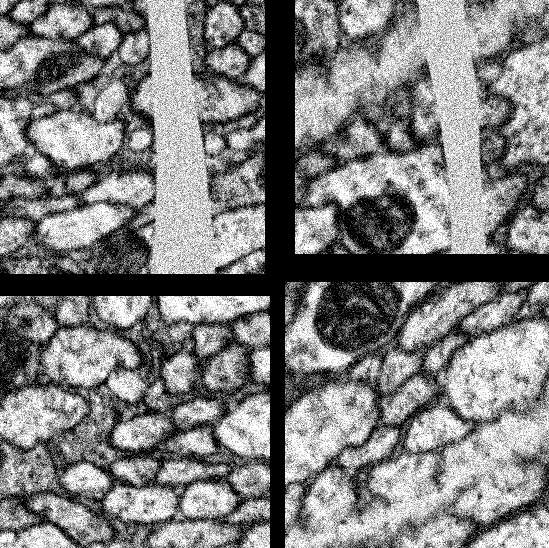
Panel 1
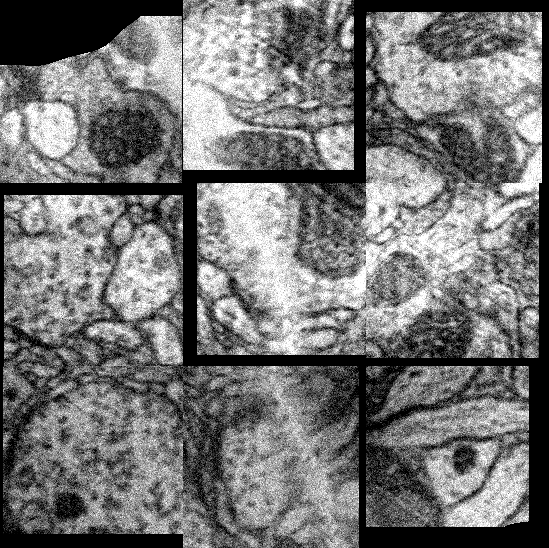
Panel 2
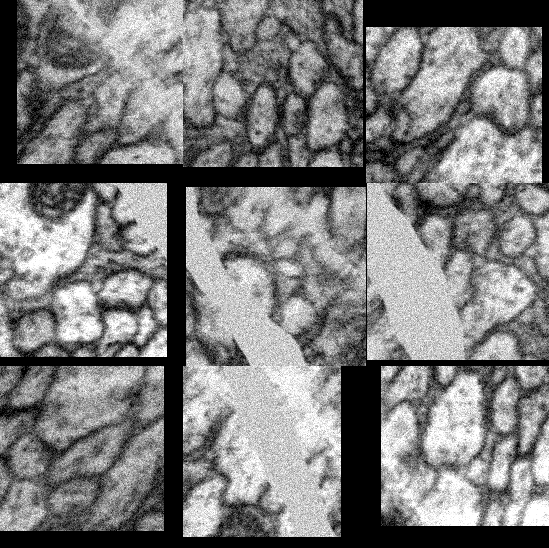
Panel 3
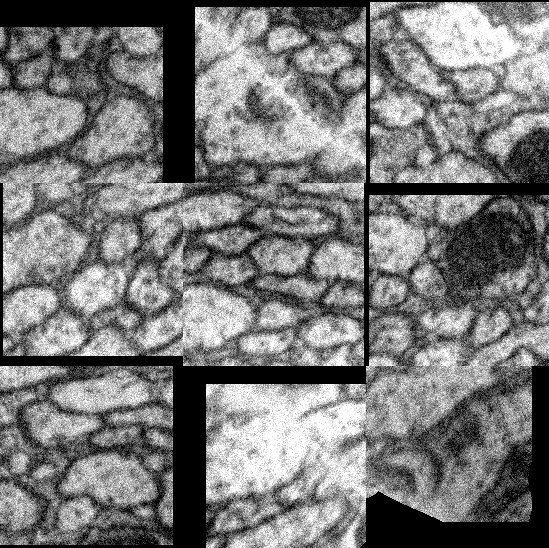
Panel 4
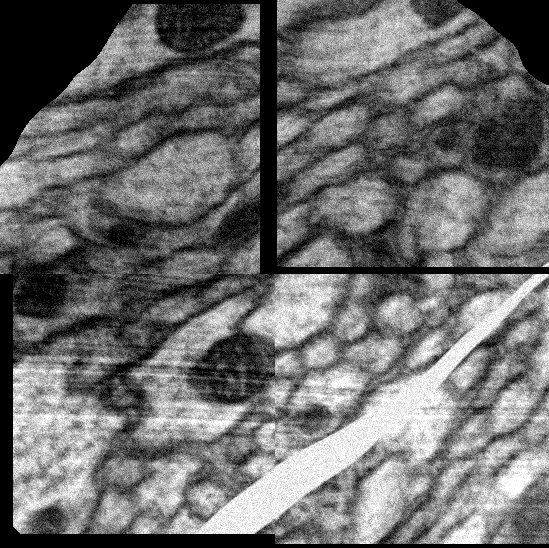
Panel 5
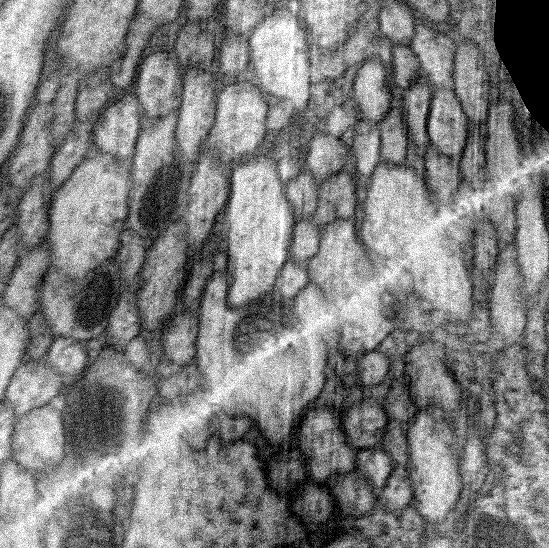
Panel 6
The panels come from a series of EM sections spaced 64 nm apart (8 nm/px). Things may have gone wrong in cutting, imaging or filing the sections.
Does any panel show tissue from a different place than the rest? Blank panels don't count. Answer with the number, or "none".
2

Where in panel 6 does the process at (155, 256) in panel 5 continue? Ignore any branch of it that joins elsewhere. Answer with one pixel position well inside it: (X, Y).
(132, 251)

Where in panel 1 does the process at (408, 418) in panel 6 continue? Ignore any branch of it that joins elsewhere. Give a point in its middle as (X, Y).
(231, 61)

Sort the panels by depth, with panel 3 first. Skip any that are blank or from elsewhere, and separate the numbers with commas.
3, 4, 1, 5, 6

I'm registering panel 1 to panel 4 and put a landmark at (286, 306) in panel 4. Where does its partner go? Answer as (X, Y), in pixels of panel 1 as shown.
(197, 448)

